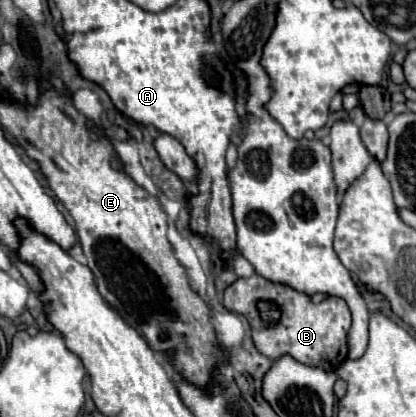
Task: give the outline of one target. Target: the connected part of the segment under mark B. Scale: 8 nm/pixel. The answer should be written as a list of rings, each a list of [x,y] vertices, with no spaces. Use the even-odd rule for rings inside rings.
[[[254,274],[250,278],[238,278],[234,284],[230,284],[224,290],[224,308],[236,314],[242,314],[252,330],[252,340],[254,346],[260,354],[276,360],[282,354],[290,354],[302,364],[308,366],[318,366],[322,370],[336,370],[348,354],[348,330],[350,330],[350,310],[346,302],[338,296],[330,296],[320,304],[314,304],[308,294],[296,292],[294,288],[280,284],[280,282],[270,282],[262,278],[260,274]],[[258,300],[272,300],[282,308],[282,318],[280,322],[268,326],[256,308]]]

